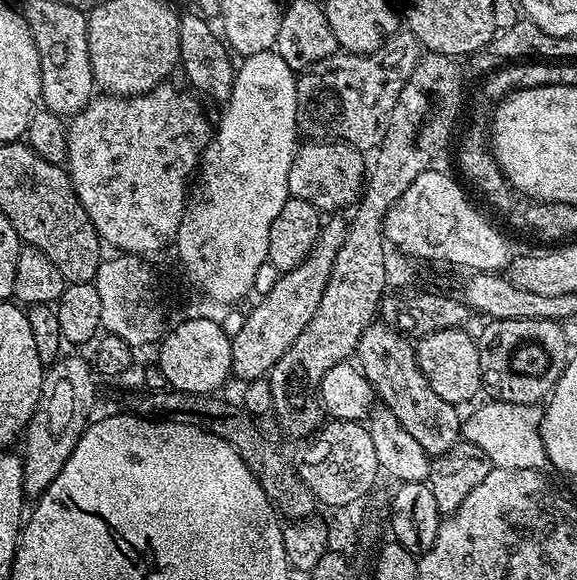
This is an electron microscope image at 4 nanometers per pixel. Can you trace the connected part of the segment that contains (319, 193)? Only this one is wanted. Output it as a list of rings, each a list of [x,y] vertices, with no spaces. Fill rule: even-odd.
[[[310,139],[310,142],[299,144],[294,150],[292,167],[288,167],[288,187],[290,196],[304,199],[304,203],[312,203],[323,214],[330,215],[335,211],[342,211],[345,205],[353,206],[359,200],[364,189],[364,178],[368,173],[368,165],[362,162],[363,154],[345,141],[337,139]]]

